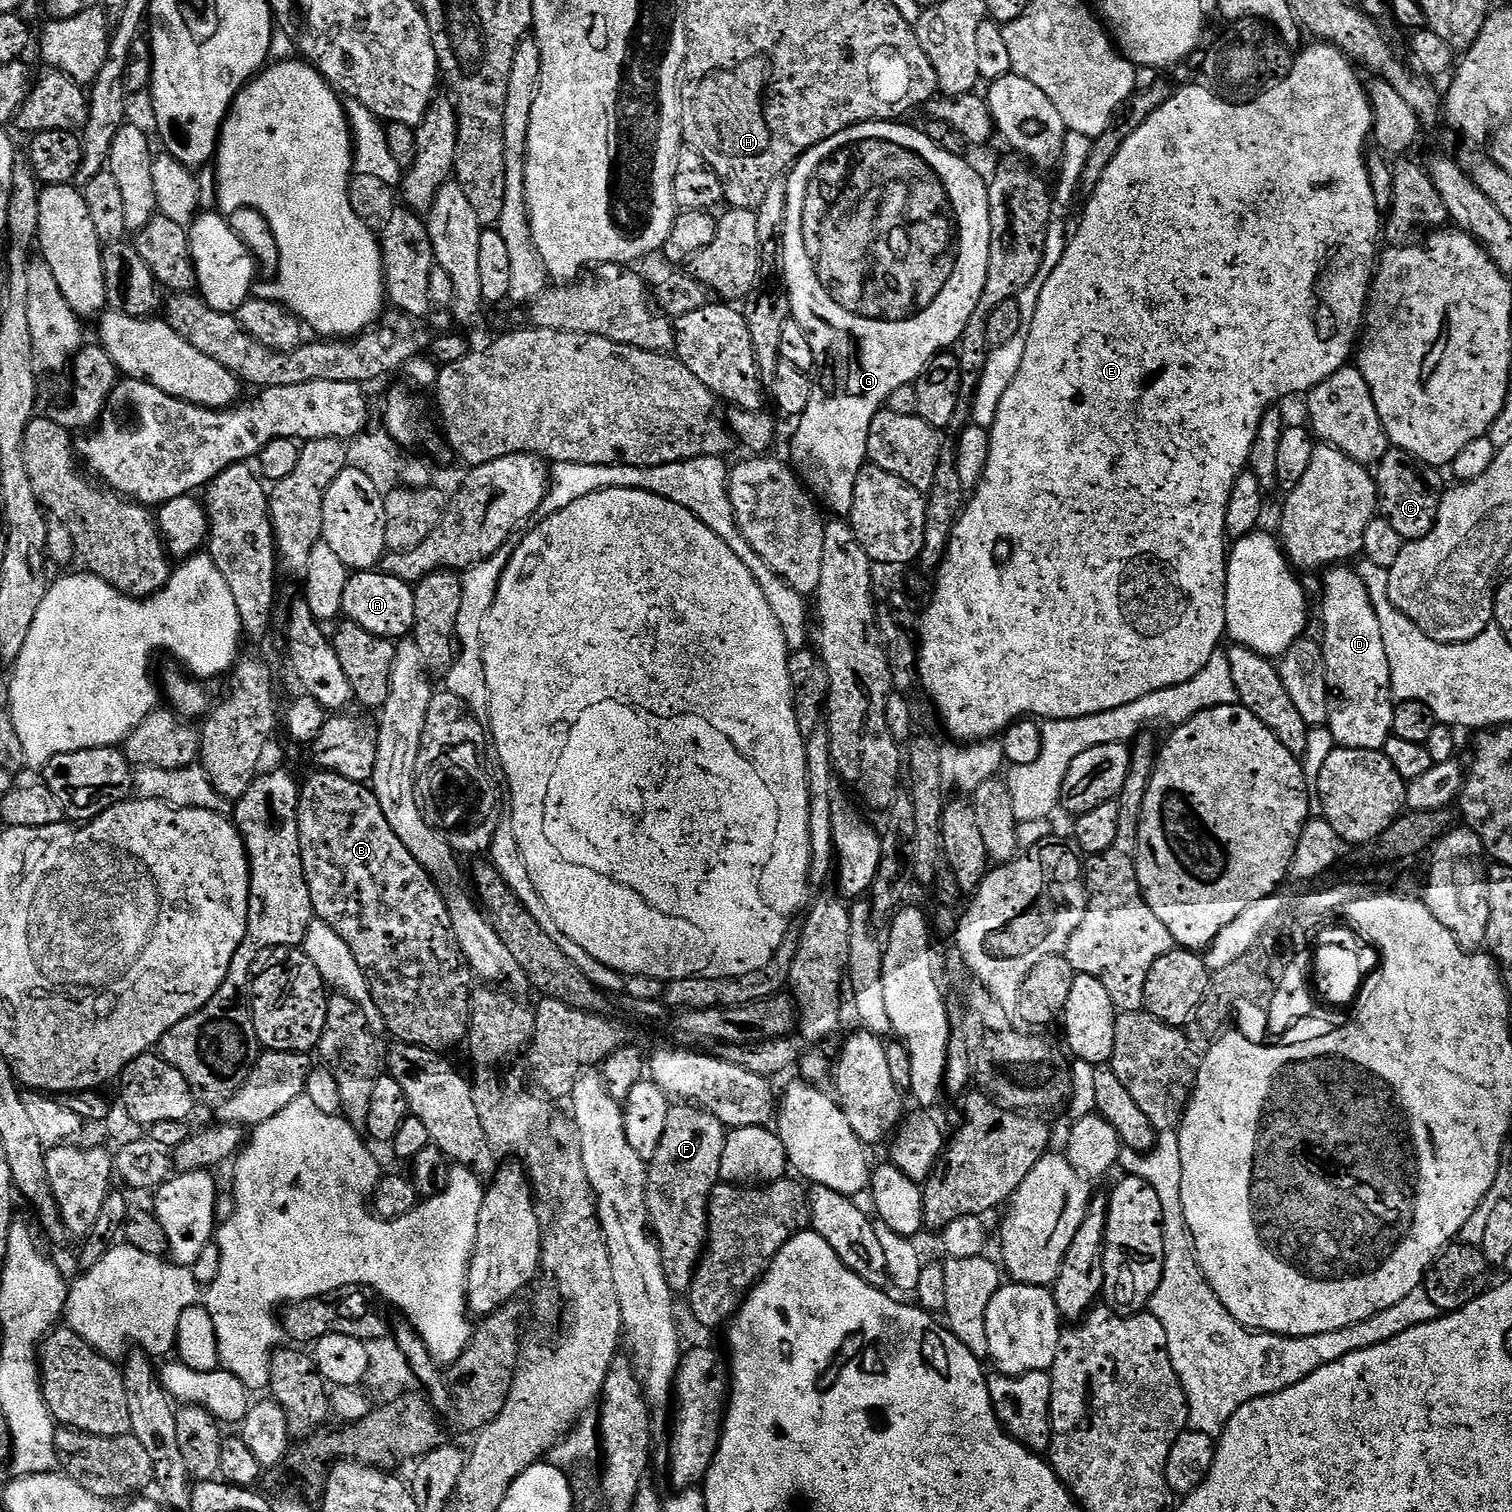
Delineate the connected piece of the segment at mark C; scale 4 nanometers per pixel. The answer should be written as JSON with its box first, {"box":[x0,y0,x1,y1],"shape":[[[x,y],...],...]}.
{"box":[1374,447,1442,542],"shape":[[[1389,447],[1387,451],[1374,468],[1379,515],[1394,526],[1396,533],[1402,534],[1405,542],[1421,540],[1436,525],[1442,495],[1441,473],[1400,448]]]}

